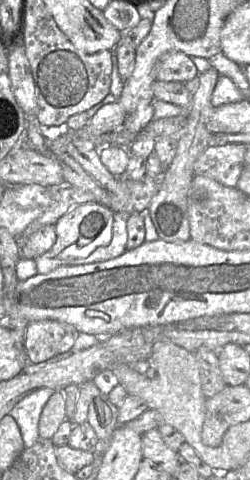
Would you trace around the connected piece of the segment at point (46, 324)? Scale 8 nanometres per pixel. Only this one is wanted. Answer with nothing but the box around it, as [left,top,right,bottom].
[23,320,79,363]

